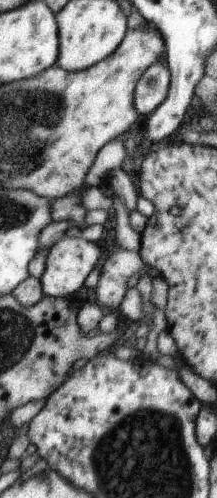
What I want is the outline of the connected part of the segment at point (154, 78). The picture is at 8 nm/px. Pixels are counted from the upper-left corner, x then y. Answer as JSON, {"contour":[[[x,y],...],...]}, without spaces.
{"contour":[[[154,63],[144,72],[134,90],[134,107],[137,115],[149,116],[160,107],[170,87],[170,71],[163,63]]]}

